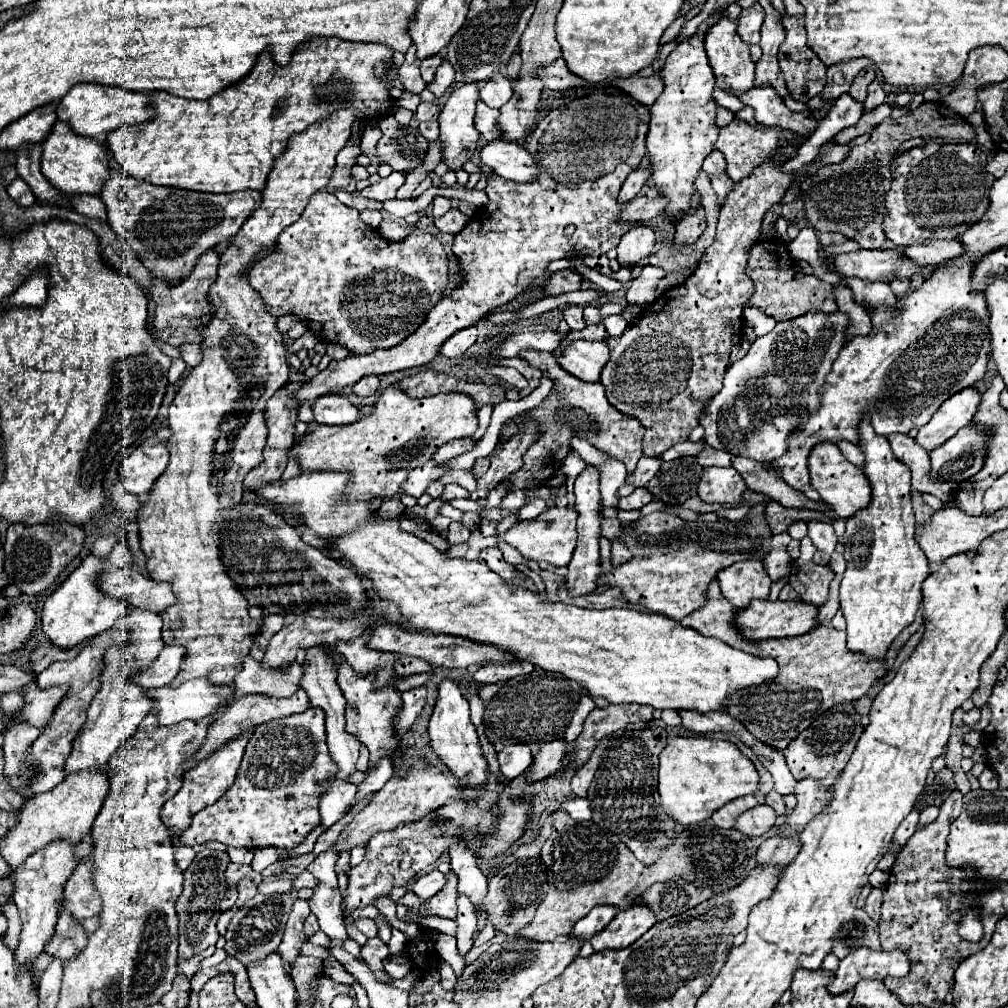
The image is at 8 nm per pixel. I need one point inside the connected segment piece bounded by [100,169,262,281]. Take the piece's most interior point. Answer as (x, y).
(168, 228)

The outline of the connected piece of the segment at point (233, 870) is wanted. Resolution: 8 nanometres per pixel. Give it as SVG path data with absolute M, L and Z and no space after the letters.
M230 863L230 865L228 865L228 869L226 869L226 883L228 883L228 887L230 887L230 889L234 889L234 887L240 883L240 879L244 879L244 877L246 877L246 873L250 873L250 871L252 871L252 867L250 867L250 865Z

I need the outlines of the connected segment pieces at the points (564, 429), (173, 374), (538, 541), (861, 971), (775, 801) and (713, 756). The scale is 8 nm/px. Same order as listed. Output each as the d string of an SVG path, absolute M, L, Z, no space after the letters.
M520 351L520 357L524 357L528 363L532 363L534 367L542 369L544 375L548 375L554 383L550 395L536 407L530 409L526 413L520 413L518 417L508 419L508 429L506 425L500 431L500 441L506 443L508 437L514 437L520 429L520 425L526 419L536 421L538 425L538 439L528 447L528 451L524 453L524 465L512 473L510 477L506 477L502 483L508 485L508 493L502 499L500 507L516 513L520 511L524 505L528 505L532 499L528 499L528 493L546 485L556 471L560 471L564 457L570 453L570 439L572 437L580 437L590 441L596 449L606 451L610 457L616 457L618 461L622 461L628 469L628 473L634 473L638 459L642 457L642 437L644 437L644 425L636 419L636 417L628 417L624 413L620 413L614 405L608 403L606 399L606 391L602 383L586 383L580 381L578 377L572 377L570 373L566 373L556 357L552 353L542 353L542 351Z
M178 357L178 359L172 359L172 365L170 365L170 373L168 373L168 381L170 383L176 383L180 379L180 375L184 373L186 369L186 363Z
M552 507L534 519L520 521L516 527L508 529L502 538L512 547L516 547L524 559L530 559L536 563L544 561L554 567L564 567L570 563L574 547L576 547L576 517L578 517L576 509Z
M858 947L854 951L850 951L842 961L840 961L840 967L834 975L834 981L828 985L828 991L830 993L844 993L844 991L850 991L856 987L856 983L860 979L884 979L888 975L892 977L904 977L908 973L908 967L910 967L910 961L908 961L908 955L906 951L902 949L894 949L894 951L874 951L870 947Z
M772 789L768 795L764 795L764 799L766 799L766 803L768 803L778 815L784 815L784 813L786 813L786 807L784 807L784 803L782 803L780 793L776 793L774 789Z
M672 737L660 751L658 769L658 793L662 809L678 823L690 825L708 819L720 805L744 795L752 795L758 789L758 773L752 761L740 753L740 749L714 737Z

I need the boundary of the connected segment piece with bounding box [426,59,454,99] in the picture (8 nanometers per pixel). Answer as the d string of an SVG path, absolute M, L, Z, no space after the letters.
M444 59L444 63L438 67L438 71L436 71L436 75L434 75L434 81L428 83L426 89L432 91L436 99L440 99L452 83L454 83L454 69L452 69L450 61Z

